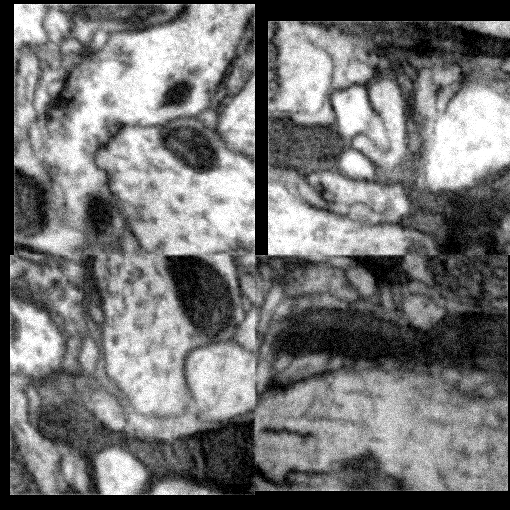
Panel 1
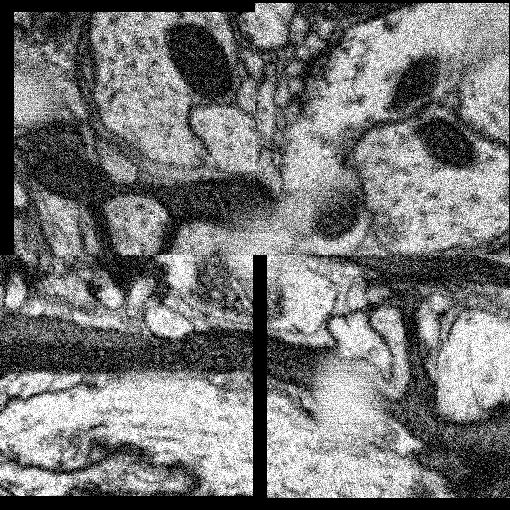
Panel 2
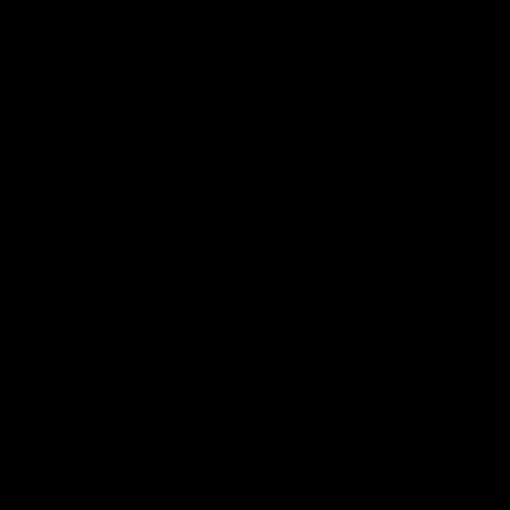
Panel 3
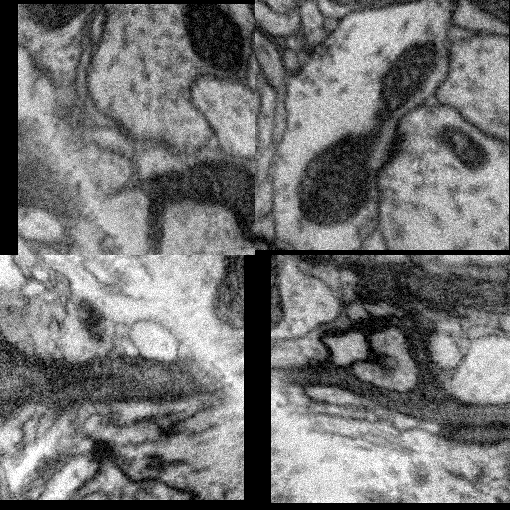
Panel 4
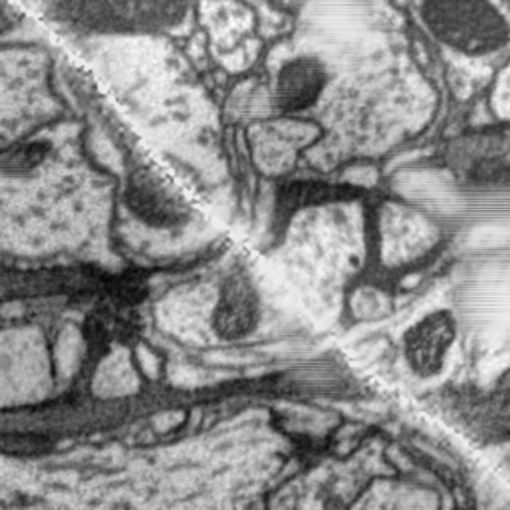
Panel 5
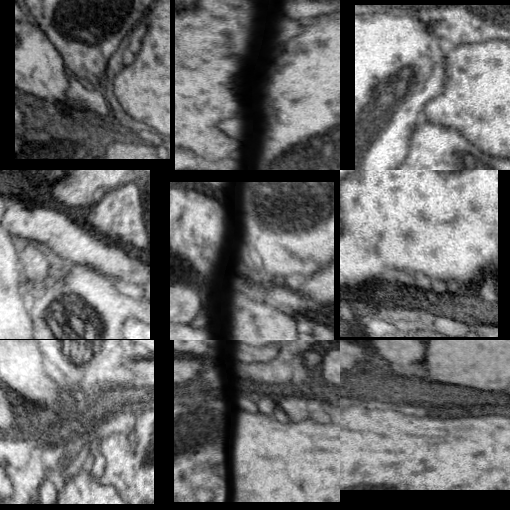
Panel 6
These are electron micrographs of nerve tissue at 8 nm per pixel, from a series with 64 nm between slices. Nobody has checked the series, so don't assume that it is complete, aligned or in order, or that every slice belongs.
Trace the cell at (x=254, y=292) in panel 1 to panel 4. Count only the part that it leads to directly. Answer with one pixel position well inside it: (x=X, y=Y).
(x=267, y=53)

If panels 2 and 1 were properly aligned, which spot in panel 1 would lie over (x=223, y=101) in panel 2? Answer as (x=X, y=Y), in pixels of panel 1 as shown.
(x=227, y=341)

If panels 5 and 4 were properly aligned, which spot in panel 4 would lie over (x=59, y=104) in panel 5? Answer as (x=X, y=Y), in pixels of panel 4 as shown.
(x=437, y=93)

